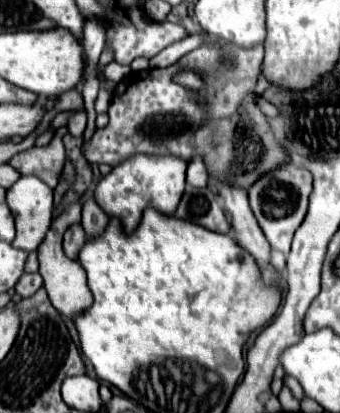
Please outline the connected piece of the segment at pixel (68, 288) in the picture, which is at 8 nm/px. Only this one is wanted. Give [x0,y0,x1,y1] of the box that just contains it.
[37,203,93,321]

